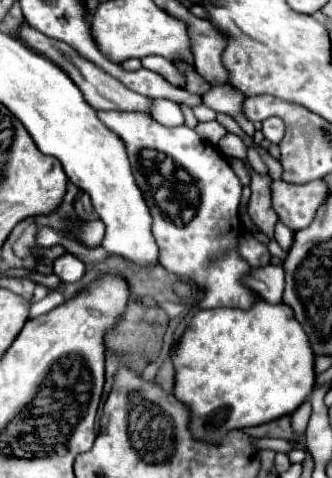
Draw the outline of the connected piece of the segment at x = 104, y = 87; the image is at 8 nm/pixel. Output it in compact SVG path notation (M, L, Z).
M24 24L24 28L20 30L20 38L34 50L50 56L74 82L76 86L80 88L80 92L84 94L84 98L88 100L88 104L96 110L138 110L138 112L148 112L148 98L146 96L140 96L132 90L128 90L124 84L120 84L116 78L112 78L110 74L106 74L104 70L96 68L92 62L84 60L82 56L78 56L68 44L64 42L56 42L36 30L32 30L32 26Z

